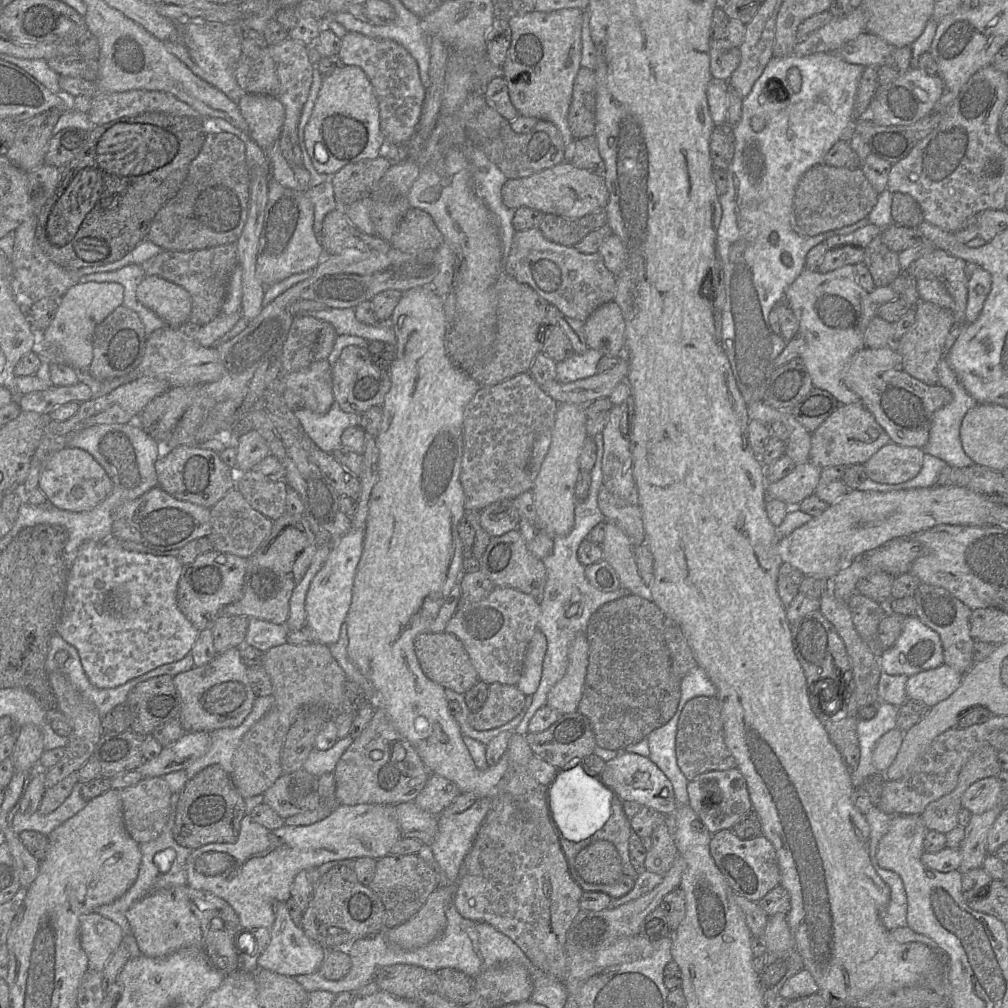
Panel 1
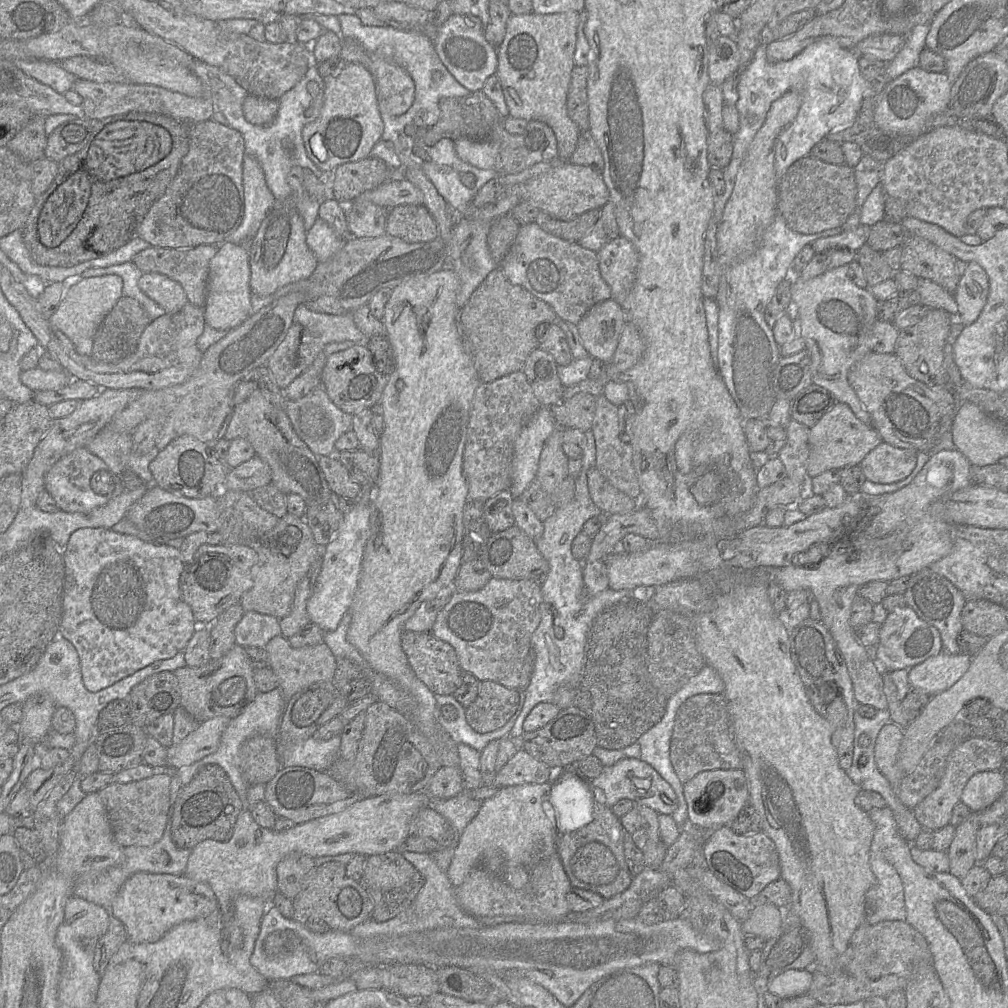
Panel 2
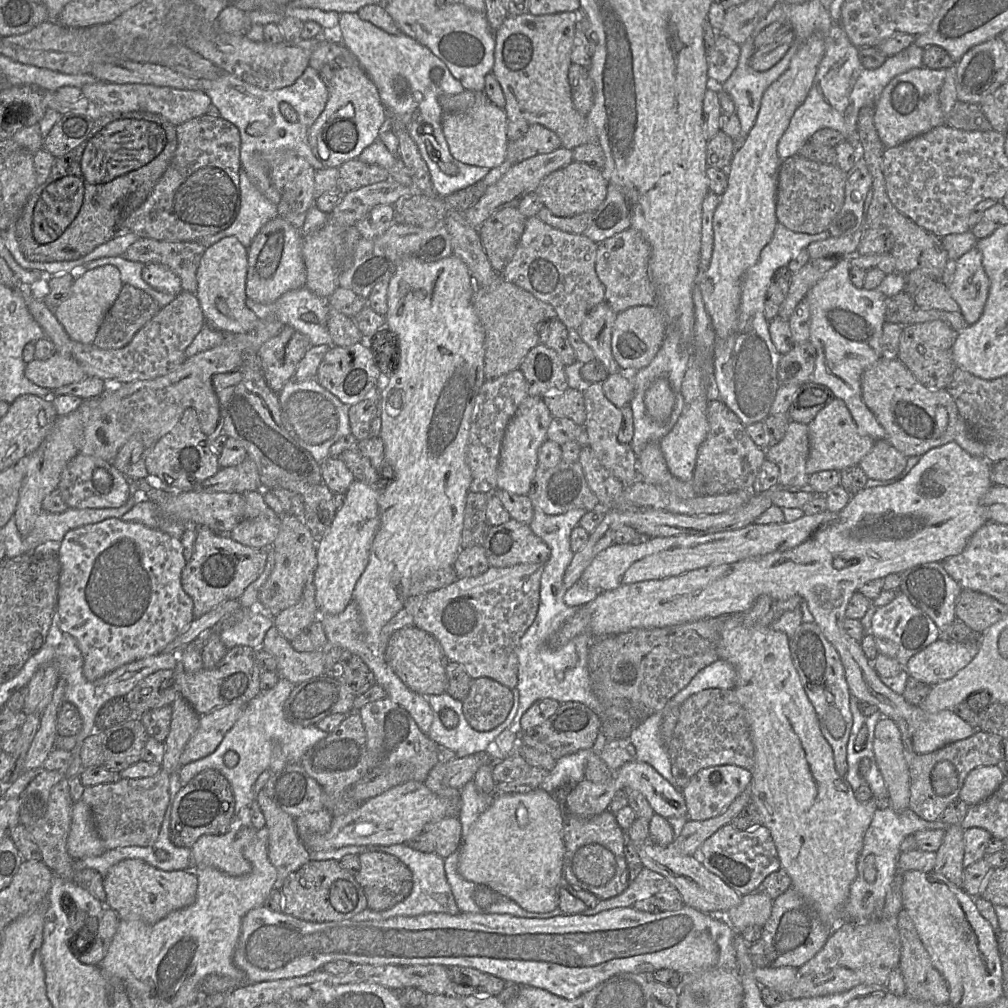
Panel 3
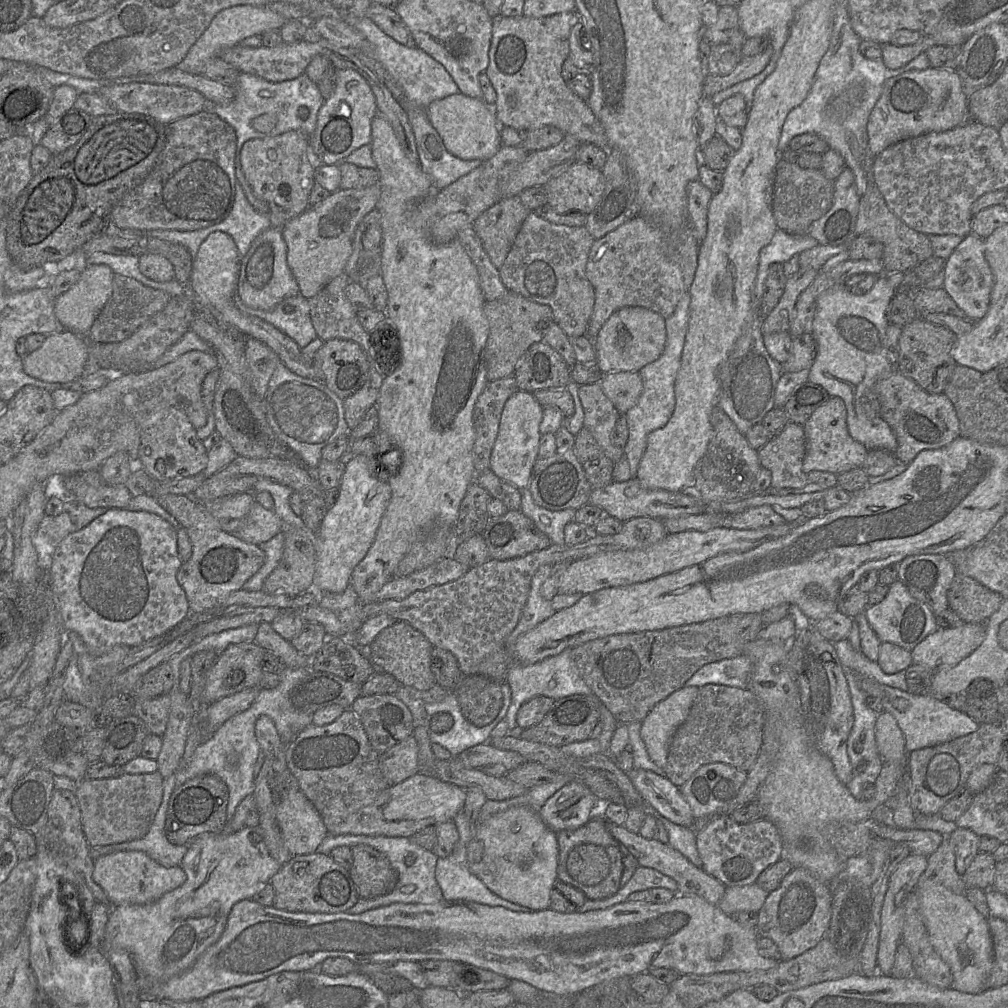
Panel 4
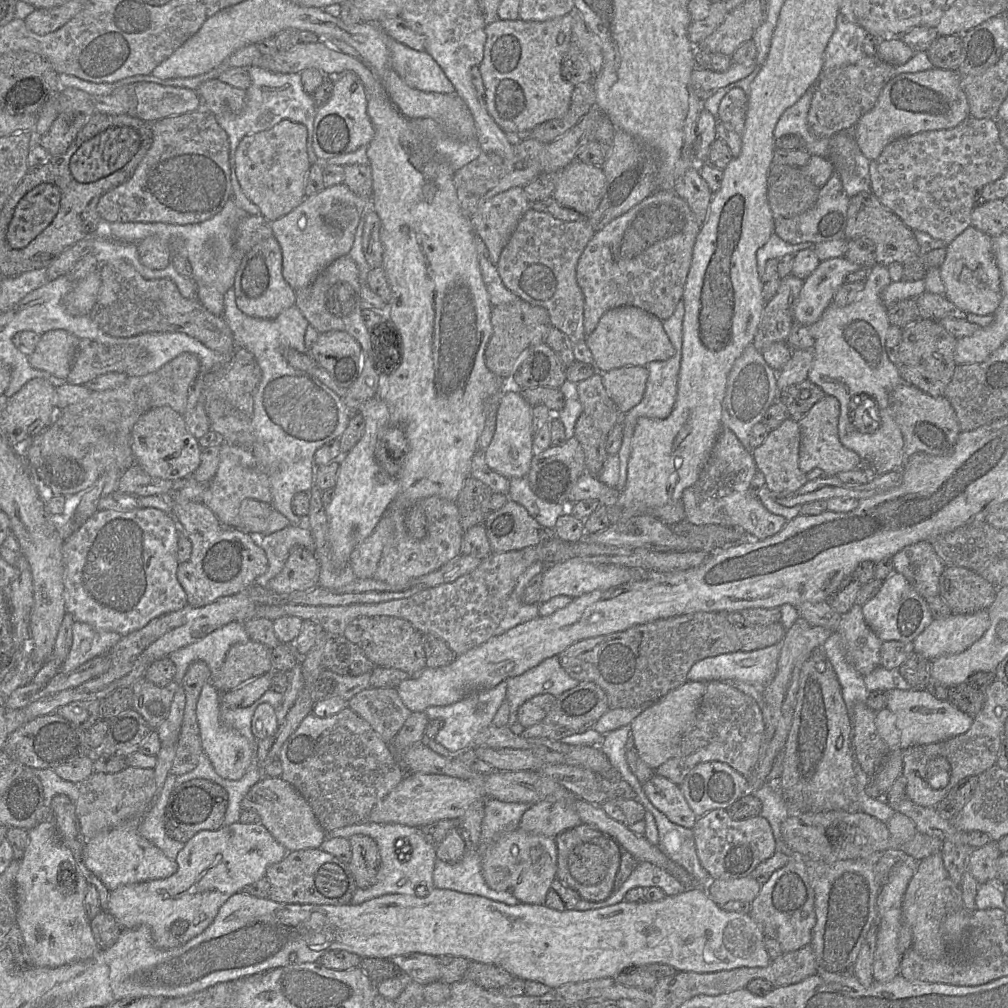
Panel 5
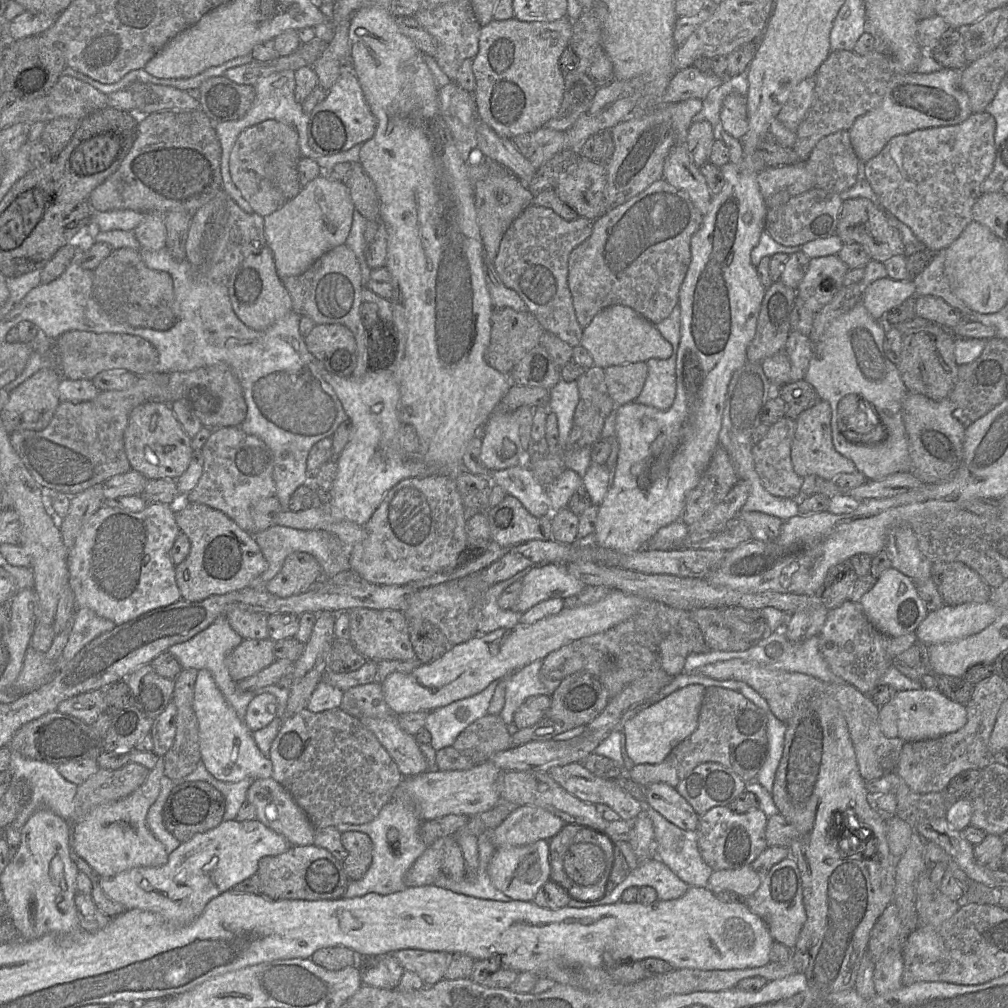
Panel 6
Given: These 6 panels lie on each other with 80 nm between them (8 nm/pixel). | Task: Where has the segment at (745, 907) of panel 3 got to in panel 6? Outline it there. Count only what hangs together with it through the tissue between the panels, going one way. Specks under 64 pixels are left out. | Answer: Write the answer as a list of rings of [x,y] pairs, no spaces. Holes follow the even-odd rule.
[[[751,866],[738,869],[713,871],[708,882],[708,889],[717,893],[730,891],[747,898],[760,886],[762,877]]]

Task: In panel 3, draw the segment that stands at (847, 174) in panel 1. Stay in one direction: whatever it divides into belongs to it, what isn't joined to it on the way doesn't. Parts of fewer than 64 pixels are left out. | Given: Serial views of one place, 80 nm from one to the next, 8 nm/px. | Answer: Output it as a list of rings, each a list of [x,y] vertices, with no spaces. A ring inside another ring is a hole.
[[[794,155],[781,163],[778,174],[776,218],[787,229],[805,234],[827,231],[845,200],[847,172]]]

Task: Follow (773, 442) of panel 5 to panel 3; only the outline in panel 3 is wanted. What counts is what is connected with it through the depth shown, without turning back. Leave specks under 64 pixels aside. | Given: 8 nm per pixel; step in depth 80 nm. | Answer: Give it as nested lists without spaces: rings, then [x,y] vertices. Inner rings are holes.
[[[789,421],[784,437],[765,449],[765,459],[779,467],[778,485],[805,487],[809,482],[806,462],[809,455],[808,426]]]

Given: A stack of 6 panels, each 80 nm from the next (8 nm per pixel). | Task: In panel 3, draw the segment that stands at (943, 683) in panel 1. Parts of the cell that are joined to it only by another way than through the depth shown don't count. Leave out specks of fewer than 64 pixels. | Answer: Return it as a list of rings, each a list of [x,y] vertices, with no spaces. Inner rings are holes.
[[[940,637],[913,655],[905,665],[908,676],[931,686],[948,680],[967,666],[980,648],[978,641],[959,643]]]

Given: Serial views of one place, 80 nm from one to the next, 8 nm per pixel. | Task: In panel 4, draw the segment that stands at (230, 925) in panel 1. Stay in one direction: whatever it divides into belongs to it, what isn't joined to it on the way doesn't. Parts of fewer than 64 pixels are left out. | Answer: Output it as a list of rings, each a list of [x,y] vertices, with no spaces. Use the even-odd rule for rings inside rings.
[[[118,851],[94,860],[93,878],[105,891],[111,906],[147,904],[180,887],[186,874],[180,866],[164,867],[141,851]]]

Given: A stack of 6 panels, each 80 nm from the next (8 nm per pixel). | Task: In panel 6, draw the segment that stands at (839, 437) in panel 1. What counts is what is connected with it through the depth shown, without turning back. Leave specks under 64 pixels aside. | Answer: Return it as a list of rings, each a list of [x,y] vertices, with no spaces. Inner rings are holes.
[[[820,400],[801,412],[795,420],[796,428],[791,444],[791,461],[797,475],[803,478],[808,475],[816,475],[823,480],[832,481],[840,474],[856,471],[854,462],[834,448],[831,418],[830,404],[825,400]]]

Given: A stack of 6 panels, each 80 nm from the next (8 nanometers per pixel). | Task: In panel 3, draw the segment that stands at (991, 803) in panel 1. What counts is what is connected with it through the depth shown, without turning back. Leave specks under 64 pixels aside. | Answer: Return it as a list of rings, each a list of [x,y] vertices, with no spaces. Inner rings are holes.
[[[982,766],[973,769],[966,777],[959,798],[969,806],[990,797],[1006,779],[998,766]]]

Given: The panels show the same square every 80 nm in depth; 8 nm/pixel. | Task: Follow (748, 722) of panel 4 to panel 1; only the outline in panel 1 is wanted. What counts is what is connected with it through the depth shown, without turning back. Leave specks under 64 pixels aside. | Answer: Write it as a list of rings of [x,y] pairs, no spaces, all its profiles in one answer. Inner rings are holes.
[[[716,696],[695,697],[685,704],[678,721],[675,749],[677,764],[688,781],[705,772],[737,767],[724,741],[721,706]]]

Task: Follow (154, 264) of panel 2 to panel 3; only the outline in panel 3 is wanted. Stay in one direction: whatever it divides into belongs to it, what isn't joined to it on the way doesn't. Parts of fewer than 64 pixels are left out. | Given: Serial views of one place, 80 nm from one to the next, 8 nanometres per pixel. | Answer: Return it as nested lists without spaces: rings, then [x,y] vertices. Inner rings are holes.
[[[140,237],[125,250],[121,257],[143,265],[163,265],[179,277],[183,291],[195,294],[197,290],[197,270],[205,250],[206,246],[199,242],[160,241]]]

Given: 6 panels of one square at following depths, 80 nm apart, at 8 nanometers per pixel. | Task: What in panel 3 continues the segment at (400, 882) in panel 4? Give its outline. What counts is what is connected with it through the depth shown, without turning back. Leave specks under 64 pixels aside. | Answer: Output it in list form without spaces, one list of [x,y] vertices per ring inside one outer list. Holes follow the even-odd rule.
[[[404,843],[394,844],[389,846],[357,846],[350,845],[328,851],[311,852],[311,860],[336,860],[339,861],[348,854],[361,854],[367,851],[379,851],[397,857],[404,863],[412,872],[413,888],[410,894],[400,903],[396,904],[391,909],[382,912],[376,912],[370,908],[366,908],[353,917],[357,923],[366,921],[381,921],[397,916],[419,916],[428,913],[446,913],[456,915],[460,913],[456,901],[454,899],[451,887],[446,879],[444,869],[444,859],[435,852],[424,853],[414,850]]]

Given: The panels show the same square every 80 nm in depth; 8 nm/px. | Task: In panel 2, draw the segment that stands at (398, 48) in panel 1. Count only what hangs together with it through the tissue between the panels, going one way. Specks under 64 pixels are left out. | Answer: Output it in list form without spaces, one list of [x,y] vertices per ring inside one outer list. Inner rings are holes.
[[[343,40],[339,55],[343,63],[364,66],[372,75],[381,114],[403,115],[415,100],[415,84],[409,73],[391,59],[366,52],[353,40]]]

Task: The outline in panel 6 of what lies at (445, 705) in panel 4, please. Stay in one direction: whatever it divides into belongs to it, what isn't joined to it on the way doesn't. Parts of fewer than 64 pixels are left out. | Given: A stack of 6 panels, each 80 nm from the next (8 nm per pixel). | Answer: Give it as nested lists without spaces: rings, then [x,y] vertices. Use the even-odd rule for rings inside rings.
[[[493,681],[478,694],[429,712],[424,728],[431,733],[431,746],[436,751],[452,747],[458,735],[465,728],[488,714],[499,681]]]

